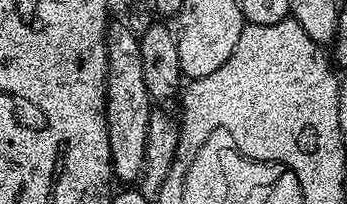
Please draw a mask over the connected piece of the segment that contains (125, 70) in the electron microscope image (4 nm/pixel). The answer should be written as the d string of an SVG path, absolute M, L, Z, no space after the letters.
M123 23L107 25L107 128L111 169L116 180L131 185L143 173L145 145L149 137L149 121L153 112L153 100L145 85L141 69L141 45L139 35L131 32Z

